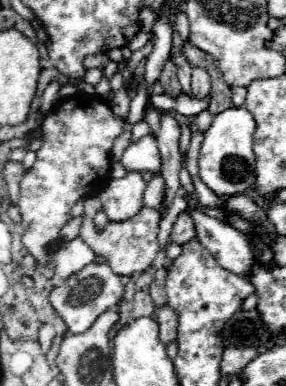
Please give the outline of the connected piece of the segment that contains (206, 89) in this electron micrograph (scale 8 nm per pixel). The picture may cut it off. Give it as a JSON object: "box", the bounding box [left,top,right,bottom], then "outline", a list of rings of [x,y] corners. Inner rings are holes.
{"box":[190,68,210,98],"outline":[[[194,68],[190,86],[192,86],[192,90],[190,90],[192,98],[206,98],[210,94],[210,76],[208,76],[208,72],[202,70],[202,68]]]}

